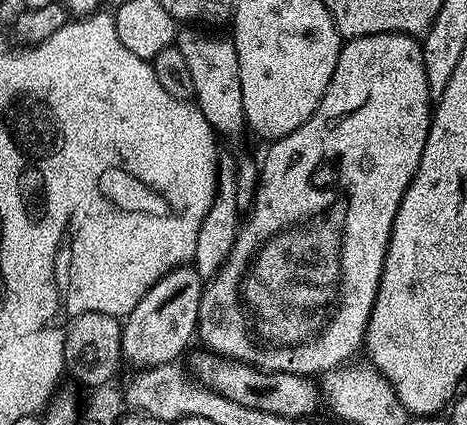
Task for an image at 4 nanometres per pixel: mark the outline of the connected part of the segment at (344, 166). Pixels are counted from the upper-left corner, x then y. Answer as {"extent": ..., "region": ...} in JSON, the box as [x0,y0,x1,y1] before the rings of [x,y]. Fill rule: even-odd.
{"extent":[198,31,434,377],"region":[[[391,31],[390,33],[374,33],[366,37],[358,37],[357,39],[349,39],[341,46],[340,56],[338,57],[338,65],[334,65],[334,77],[330,81],[330,85],[326,89],[326,93],[322,97],[322,101],[318,105],[318,109],[312,116],[307,119],[298,129],[294,129],[294,133],[290,133],[286,137],[275,140],[271,144],[272,147],[268,151],[268,156],[262,159],[262,166],[259,168],[259,183],[256,187],[256,196],[253,198],[252,208],[247,212],[246,218],[240,224],[240,232],[234,241],[234,249],[230,249],[230,253],[226,257],[226,261],[222,265],[222,269],[218,269],[218,273],[213,279],[207,280],[204,288],[204,296],[200,302],[200,312],[198,313],[198,339],[207,350],[214,355],[223,355],[225,359],[236,359],[240,363],[250,363],[254,367],[260,368],[261,371],[281,371],[282,373],[294,373],[295,375],[303,375],[305,377],[316,377],[325,371],[334,370],[341,365],[347,364],[348,359],[357,350],[358,352],[364,345],[364,334],[368,328],[370,321],[370,313],[374,309],[374,301],[378,293],[378,285],[382,277],[382,265],[386,257],[386,249],[390,241],[390,233],[394,225],[394,217],[398,213],[398,205],[402,201],[402,197],[406,193],[406,189],[410,185],[410,181],[416,176],[418,165],[422,161],[422,149],[426,149],[426,137],[428,136],[428,127],[432,124],[432,116],[434,114],[434,100],[428,82],[426,81],[426,69],[424,68],[424,49],[423,46],[411,35],[399,35]]]}

